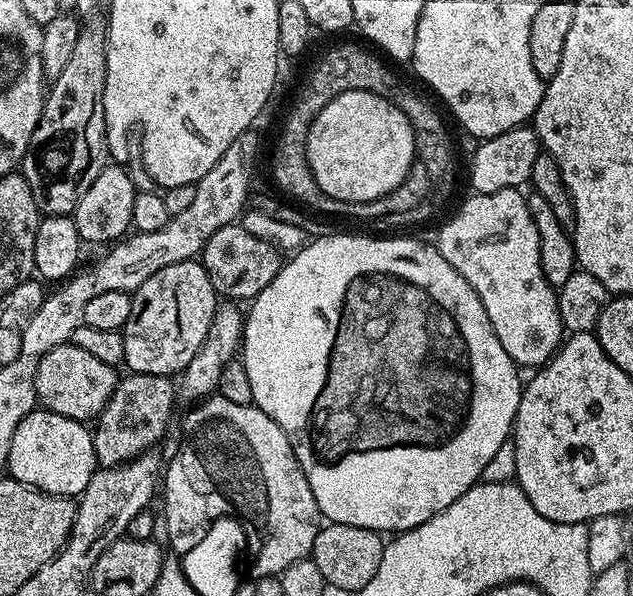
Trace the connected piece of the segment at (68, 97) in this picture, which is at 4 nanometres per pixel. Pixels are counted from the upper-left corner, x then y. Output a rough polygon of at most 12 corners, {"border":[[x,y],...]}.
{"border":[[107,26],[80,28],[21,162],[40,214],[109,164]]}

